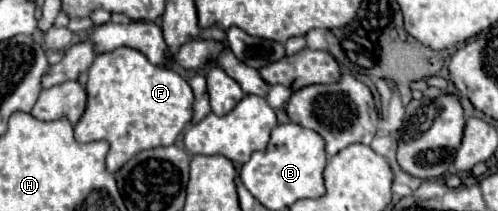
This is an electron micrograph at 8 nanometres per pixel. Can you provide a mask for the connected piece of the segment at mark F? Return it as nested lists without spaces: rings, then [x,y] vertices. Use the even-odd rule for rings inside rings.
[[[128,46],[98,54],[88,70],[88,106],[74,136],[78,142],[106,140],[110,144],[106,166],[110,172],[120,170],[132,156],[156,146],[170,146],[192,120],[194,94],[190,84],[166,66],[150,64],[140,50]]]

